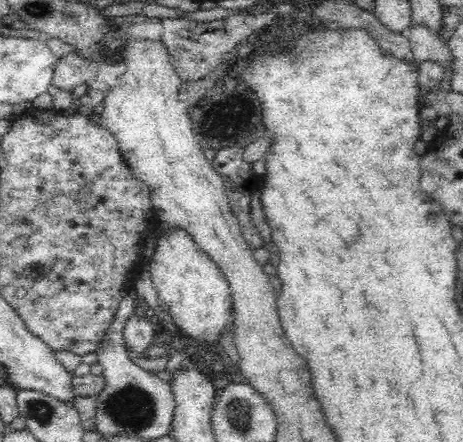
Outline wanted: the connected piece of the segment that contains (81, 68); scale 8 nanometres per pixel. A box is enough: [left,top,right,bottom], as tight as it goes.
[52,53,98,93]

